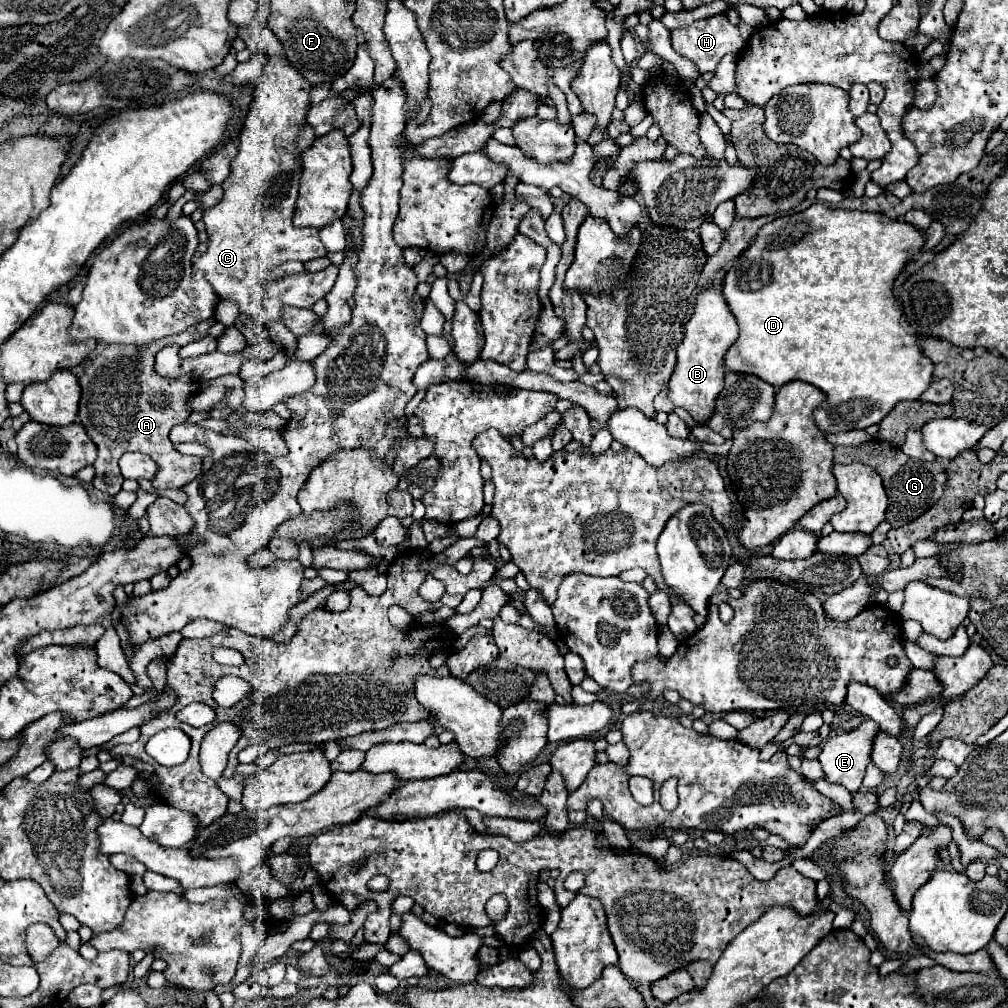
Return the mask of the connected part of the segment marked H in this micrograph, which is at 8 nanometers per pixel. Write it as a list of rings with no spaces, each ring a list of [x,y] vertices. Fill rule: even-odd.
[[[715,14],[705,20],[697,20],[689,26],[671,30],[671,44],[677,54],[691,60],[697,66],[697,70],[703,74],[703,72],[713,72],[725,54],[741,52],[745,46],[745,40],[741,38],[739,28],[735,24],[731,24],[725,14]]]

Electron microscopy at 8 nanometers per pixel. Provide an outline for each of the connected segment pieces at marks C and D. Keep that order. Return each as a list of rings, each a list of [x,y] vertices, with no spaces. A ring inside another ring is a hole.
[[[283,54],[271,56],[271,58],[269,58],[269,62],[267,62],[265,68],[263,68],[261,78],[257,80],[255,100],[253,100],[253,104],[251,104],[251,110],[249,110],[249,114],[247,114],[247,118],[245,118],[245,124],[243,124],[243,130],[241,130],[241,136],[239,136],[239,154],[233,158],[233,162],[231,162],[231,174],[229,174],[229,178],[227,178],[225,184],[223,184],[223,198],[221,198],[221,202],[219,202],[217,206],[213,206],[213,208],[209,208],[209,210],[203,212],[205,230],[207,230],[207,234],[209,234],[207,252],[193,264],[193,272],[201,272],[201,270],[203,270],[203,272],[205,272],[205,278],[209,280],[209,284],[213,286],[213,290],[217,292],[219,298],[229,298],[229,300],[233,300],[233,302],[237,304],[237,308],[239,308],[239,314],[249,314],[249,316],[253,316],[253,318],[267,318],[265,322],[281,320],[281,314],[283,314],[283,308],[285,308],[285,306],[293,306],[293,308],[311,308],[317,300],[325,298],[325,294],[331,292],[331,288],[335,286],[335,280],[337,280],[337,272],[339,272],[339,268],[331,264],[329,268],[325,268],[325,270],[321,270],[321,272],[289,274],[289,276],[283,276],[283,278],[279,278],[279,280],[267,280],[267,278],[265,278],[267,272],[273,272],[273,270],[279,268],[285,260],[303,260],[303,262],[307,262],[307,260],[315,260],[315,258],[327,256],[327,248],[325,248],[323,242],[319,240],[319,230],[317,230],[317,228],[295,228],[295,226],[293,226],[293,214],[295,214],[295,202],[297,202],[297,196],[299,196],[299,178],[301,178],[301,164],[299,164],[299,158],[297,158],[295,142],[297,142],[301,130],[307,126],[307,120],[305,120],[305,118],[307,118],[307,110],[309,110],[309,106],[311,106],[309,92],[311,92],[309,80],[305,80],[299,72],[295,72],[293,66],[289,64],[289,60],[287,60]]]
[[[821,202],[809,206],[803,212],[797,212],[791,216],[781,216],[781,218],[765,224],[759,230],[757,240],[751,242],[751,246],[731,264],[731,268],[725,274],[723,294],[725,294],[725,300],[727,300],[733,316],[737,318],[737,324],[739,324],[739,338],[725,354],[727,370],[755,374],[755,376],[763,378],[765,382],[773,384],[775,388],[779,388],[781,384],[787,384],[791,380],[803,380],[803,382],[817,386],[819,390],[823,390],[827,394],[827,400],[821,408],[815,410],[813,416],[815,416],[817,426],[825,434],[841,432],[841,430],[855,430],[855,428],[863,430],[871,424],[879,424],[887,416],[887,412],[891,412],[895,408],[897,402],[919,400],[919,396],[929,388],[929,384],[933,384],[935,364],[923,354],[921,336],[909,334],[901,326],[901,322],[899,322],[901,310],[897,308],[897,298],[893,296],[893,284],[903,274],[903,270],[911,262],[911,258],[923,250],[925,242],[927,242],[927,234],[909,222],[891,220],[885,214],[877,214],[877,212],[855,212],[855,210],[829,208],[827,204],[821,204]]]

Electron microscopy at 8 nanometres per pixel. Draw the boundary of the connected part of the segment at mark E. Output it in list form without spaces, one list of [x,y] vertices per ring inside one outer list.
[[[863,720],[855,730],[851,732],[843,732],[837,736],[831,736],[829,740],[825,740],[821,754],[817,756],[817,760],[821,762],[825,780],[831,784],[843,784],[849,792],[857,792],[861,786],[861,780],[865,776],[865,766],[869,764],[869,754],[871,754],[871,742],[873,736],[879,732],[879,726],[873,720]]]

